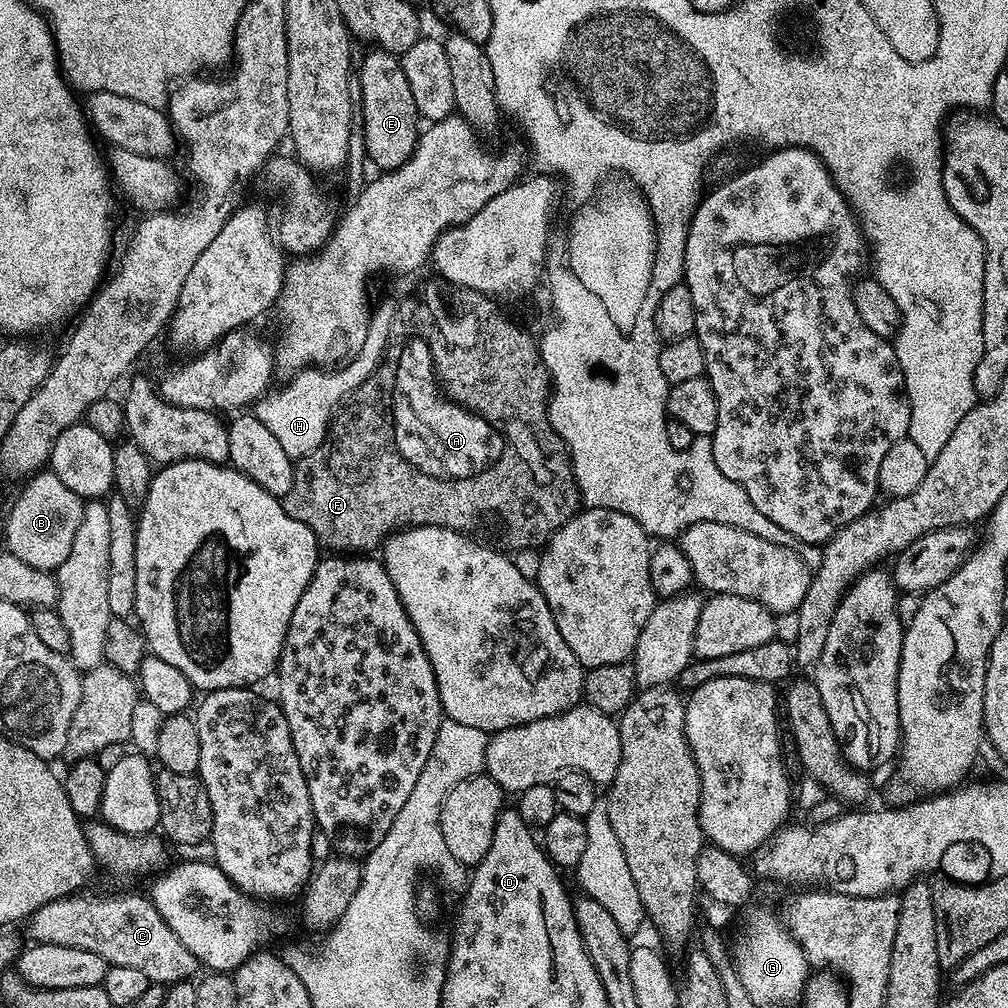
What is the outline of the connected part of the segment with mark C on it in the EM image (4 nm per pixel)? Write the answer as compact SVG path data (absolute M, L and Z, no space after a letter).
M84 895L63 896L54 902L46 902L46 906L33 912L26 921L29 936L27 939L38 944L57 944L58 946L74 946L78 950L90 950L90 954L98 954L98 958L105 960L109 966L130 966L133 970L142 970L142 974L146 974L148 981L153 984L171 986L197 975L198 962L194 954L190 954L190 950L182 946L182 938L178 938L178 934L174 934L174 930L166 926L166 922L160 917L147 895Z

